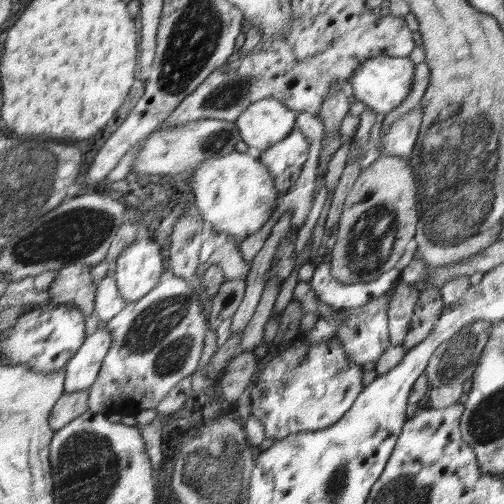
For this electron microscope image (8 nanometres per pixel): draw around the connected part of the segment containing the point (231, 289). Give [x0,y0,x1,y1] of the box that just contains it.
[210,279,247,330]

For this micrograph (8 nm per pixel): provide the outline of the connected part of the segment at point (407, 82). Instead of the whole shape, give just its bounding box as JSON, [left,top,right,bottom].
[351,55,416,115]

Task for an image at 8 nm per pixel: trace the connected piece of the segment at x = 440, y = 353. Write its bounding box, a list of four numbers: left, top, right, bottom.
[425,320,492,389]

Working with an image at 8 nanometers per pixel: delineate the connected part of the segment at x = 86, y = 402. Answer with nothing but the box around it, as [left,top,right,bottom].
[50,390,91,431]

